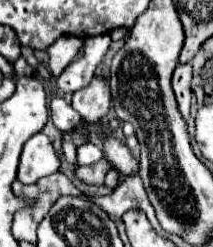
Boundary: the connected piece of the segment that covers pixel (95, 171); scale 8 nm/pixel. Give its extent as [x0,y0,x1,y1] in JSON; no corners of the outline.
[76,158,110,184]

